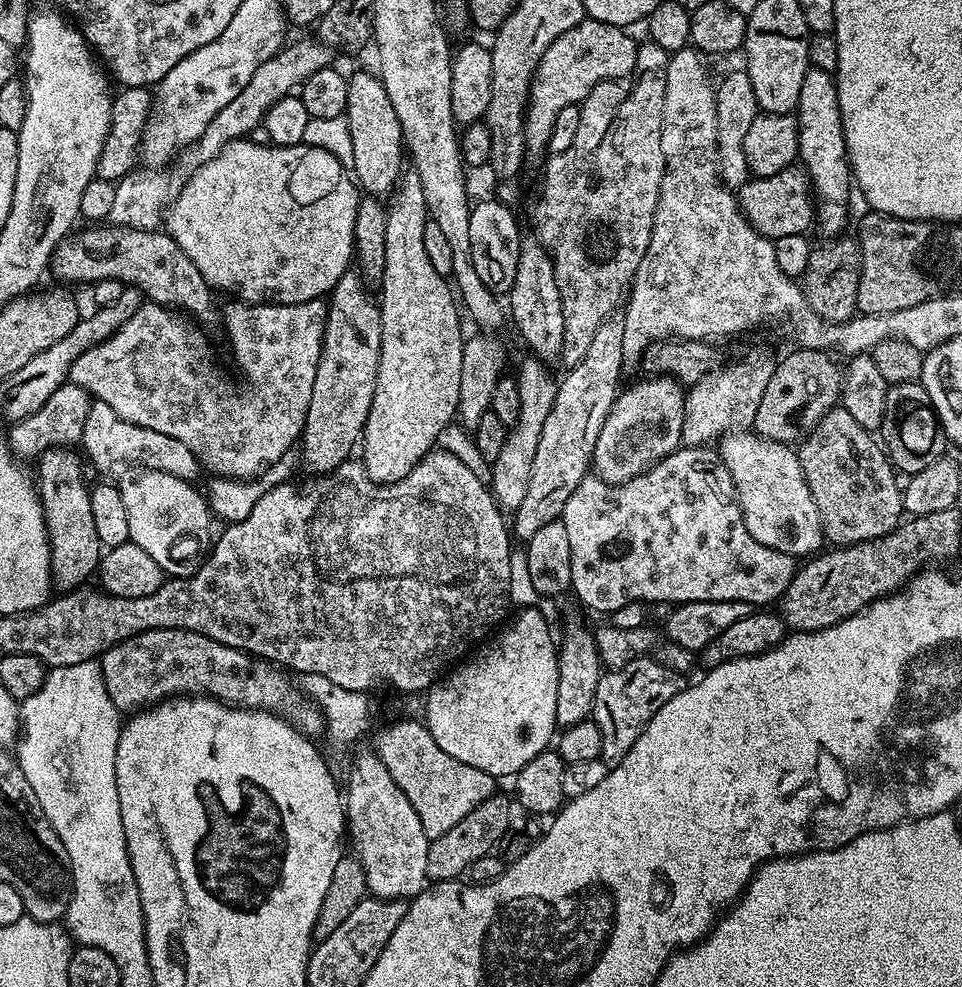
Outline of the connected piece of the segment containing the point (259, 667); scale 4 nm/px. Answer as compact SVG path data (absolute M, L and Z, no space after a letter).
M155 628L113 644L99 657L104 685L121 713L132 714L174 696L210 696L238 708L263 708L293 724L303 736L316 738L325 731L324 714L312 703L287 671L263 659L211 640L201 632Z

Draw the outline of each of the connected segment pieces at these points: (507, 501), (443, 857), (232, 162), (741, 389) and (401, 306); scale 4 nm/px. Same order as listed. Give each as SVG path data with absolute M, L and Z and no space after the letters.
M527 358L520 364L520 373L515 373L518 395L521 399L521 410L518 420L510 428L506 442L502 442L502 451L498 458L491 461L492 480L490 491L497 504L504 510L515 510L522 506L522 498L526 495L526 486L530 486L530 469L534 467L534 454L538 451L538 438L542 434L542 426L546 422L546 414L550 414L550 406L554 406L557 377L548 373L549 365L545 361Z
M494 794L486 798L486 802L474 806L474 810L470 810L470 814L466 814L466 818L458 822L458 826L450 826L446 834L429 843L426 854L426 874L429 881L461 879L472 864L478 862L478 858L489 855L509 835L508 819L511 816L512 808L508 805L507 798L500 794Z
M252 138L232 141L214 159L188 177L176 201L168 205L166 231L174 238L174 242L178 242L178 246L182 246L182 250L186 250L186 258L198 266L198 274L202 274L202 278L206 278L208 285L217 293L233 292L236 295L233 297L245 304L301 304L327 297L332 287L349 271L354 260L354 214L361 198L358 185L349 169L344 168L342 162L338 162L338 158L332 154L326 154L326 150L311 148L306 143L278 148L268 142L260 145L254 141Z
M752 352L745 358L744 364L717 367L691 385L684 398L681 441L688 446L708 446L730 432L751 429L754 414L758 414L758 402L762 402L762 394L766 394L766 382L770 382L776 365L777 361L772 360L770 353Z
M414 170L405 171L401 175L400 183L391 193L387 210L386 270L378 288L382 354L374 386L374 402L370 402L370 414L364 423L362 437L364 472L374 484L393 484L406 478L406 474L414 470L420 459L437 447L436 439L456 416L458 390L462 383L462 350L466 339L465 333L460 333L462 312L458 307L457 297L449 281L434 270L429 255L426 254L425 227L429 215L422 182Z

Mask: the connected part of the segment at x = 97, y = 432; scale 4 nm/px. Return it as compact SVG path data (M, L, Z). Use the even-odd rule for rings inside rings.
M93 399L88 405L86 426L80 439L82 452L96 468L116 468L119 464L140 464L141 469L154 472L174 474L178 478L192 482L197 478L198 465L194 454L182 446L174 438L166 434L158 434L158 430L150 430L146 426L138 426L134 422L126 422L106 402Z

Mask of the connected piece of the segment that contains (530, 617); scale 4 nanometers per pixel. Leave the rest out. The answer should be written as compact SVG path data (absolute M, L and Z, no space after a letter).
M536 606L521 607L517 611L520 613L503 625L500 640L489 639L479 649L480 653L469 655L426 692L428 701L424 704L423 719L434 742L446 750L450 758L458 758L458 762L466 762L466 766L478 766L478 770L486 770L493 778L515 777L530 758L546 751L558 732L554 714L558 702L558 644L554 636L552 640L547 618L538 609Z

